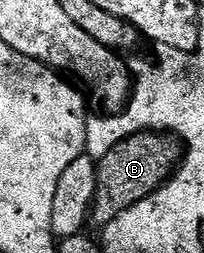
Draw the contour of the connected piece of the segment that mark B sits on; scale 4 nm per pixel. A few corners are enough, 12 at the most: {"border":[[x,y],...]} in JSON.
{"border":[[136,133],[96,161],[91,224],[157,193],[181,160],[167,133]]}

